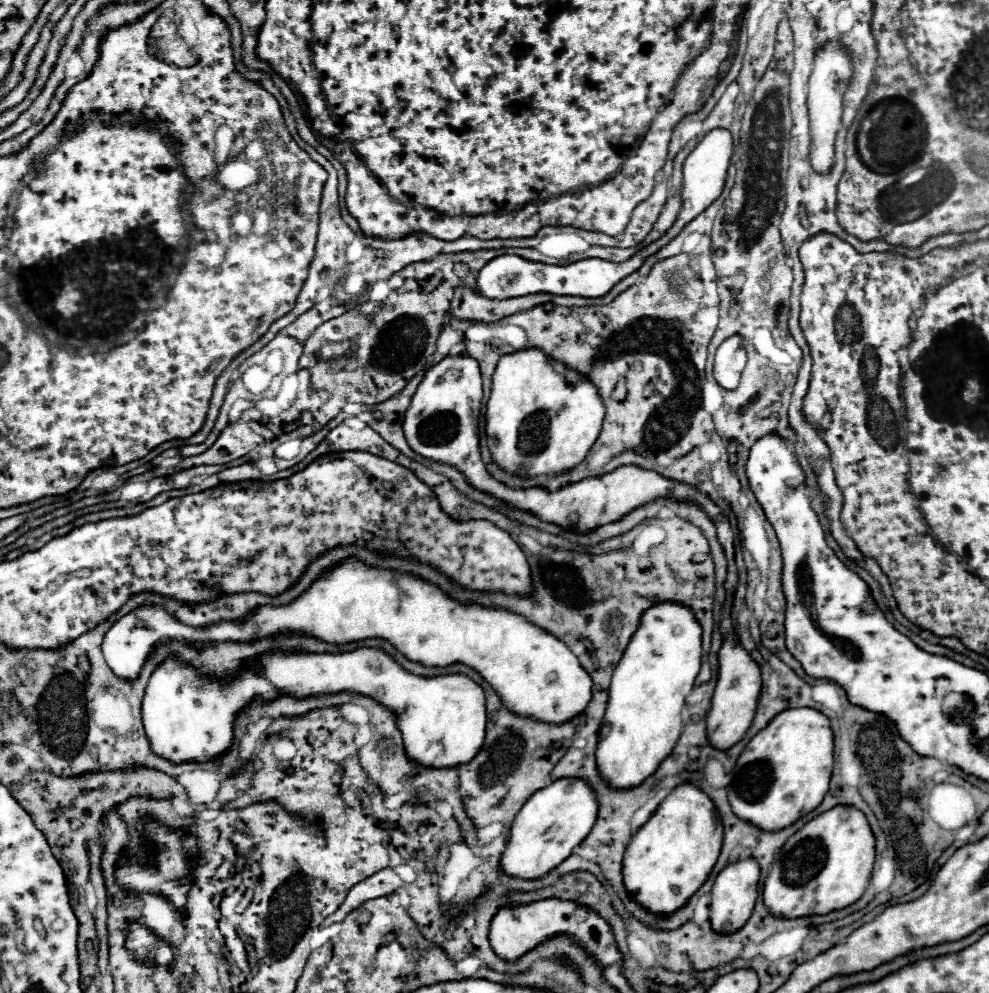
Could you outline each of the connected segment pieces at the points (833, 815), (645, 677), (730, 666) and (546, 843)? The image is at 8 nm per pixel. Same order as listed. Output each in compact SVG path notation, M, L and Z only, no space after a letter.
M835 806L809 820L783 846L779 860L765 882L763 902L769 912L783 918L829 914L857 902L871 878L875 862L875 836L867 818L853 806Z
M661 602L643 612L639 630L633 634L627 650L623 652L623 658L613 672L607 712L599 730L597 768L611 788L637 788L651 774L655 774L655 768L659 768L659 764L671 754L671 748L675 748L681 734L681 712L685 698L693 690L695 678L699 674L699 664L701 626L689 608L675 602Z
M727 636L719 650L719 678L717 678L715 694L711 700L711 710L707 714L707 738L713 748L727 750L743 738L743 734L749 730L753 722L759 692L761 692L759 666L743 650L737 638Z
M561 778L537 790L515 816L507 846L501 854L501 872L521 880L537 880L557 868L587 838L597 820L597 800L585 780Z

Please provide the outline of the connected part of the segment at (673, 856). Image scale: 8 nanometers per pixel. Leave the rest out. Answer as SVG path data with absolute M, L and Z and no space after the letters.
M693 784L677 786L627 846L623 858L627 892L655 916L675 914L711 874L719 858L721 840L723 826L713 802Z

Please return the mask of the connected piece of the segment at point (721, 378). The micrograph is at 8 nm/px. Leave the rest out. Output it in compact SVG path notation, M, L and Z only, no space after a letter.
M739 336L725 340L716 351L713 375L718 384L734 390L740 382L741 372L747 362L747 353Z

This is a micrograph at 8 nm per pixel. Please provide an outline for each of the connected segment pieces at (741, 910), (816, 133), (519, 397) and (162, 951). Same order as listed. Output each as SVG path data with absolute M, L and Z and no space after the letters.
M753 858L747 860L739 860L735 864L727 864L711 890L711 928L719 934L731 934L737 932L739 928L743 928L743 924L747 924L747 920L751 918L755 900L757 900L757 882L759 882L759 866Z
M827 44L817 52L813 74L809 78L809 94L807 94L809 132L811 132L809 160L811 160L811 168L817 174L831 172L831 168L835 164L835 138L837 138L837 132L841 128L843 96L847 92L851 74L853 74L853 68L851 68L849 56L839 44Z
M519 350L507 354L499 360L493 374L493 388L487 402L487 446L493 462L519 478L535 478L535 476L557 476L563 474L577 464L581 464L597 442L605 408L595 390L595 386L579 376L575 370L563 366L557 360L547 358L541 350Z
M131 924L129 926L129 940L127 940L127 948L135 952L135 956L143 962L157 962L157 964L167 964L171 962L173 954L171 948L163 946L163 942L159 942L153 934L149 934L147 928L143 928L141 924Z

